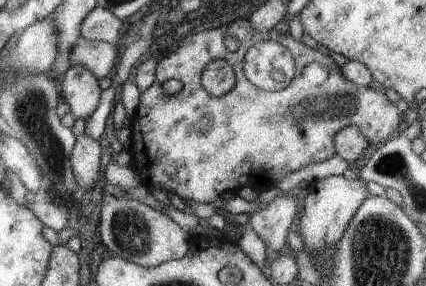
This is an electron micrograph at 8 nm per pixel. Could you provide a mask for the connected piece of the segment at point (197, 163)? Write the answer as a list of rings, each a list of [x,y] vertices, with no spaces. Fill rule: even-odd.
[[[241,16],[225,25],[225,31],[221,27],[211,27],[187,34],[172,52],[163,55],[157,62],[153,83],[139,94],[135,112],[129,123],[130,143],[126,149],[130,151],[131,159],[128,168],[139,177],[141,184],[162,189],[167,197],[177,195],[183,200],[189,199],[195,203],[211,203],[223,190],[235,191],[251,187],[263,193],[289,173],[309,163],[329,159],[335,154],[334,135],[345,126],[353,125],[365,136],[369,144],[375,144],[389,139],[399,129],[401,121],[402,115],[397,112],[397,107],[387,100],[384,90],[358,86],[347,81],[334,58],[321,54],[315,48],[307,48],[303,42],[293,40],[287,33],[275,33],[275,29],[252,31],[250,21],[246,16]],[[226,35],[231,35],[239,41],[239,46],[233,52],[227,51],[223,46],[223,37]],[[269,39],[280,43],[291,52],[296,73],[284,88],[274,92],[251,85],[242,68],[247,48],[257,41]],[[215,58],[225,59],[234,71],[235,83],[225,95],[210,96],[200,84],[201,70],[208,61]],[[313,61],[328,70],[327,77],[319,85],[312,84],[301,76],[305,64]],[[167,79],[181,81],[181,89],[173,95],[165,95],[163,82]],[[203,116],[208,117],[208,126],[205,129],[199,128],[199,121]]]

